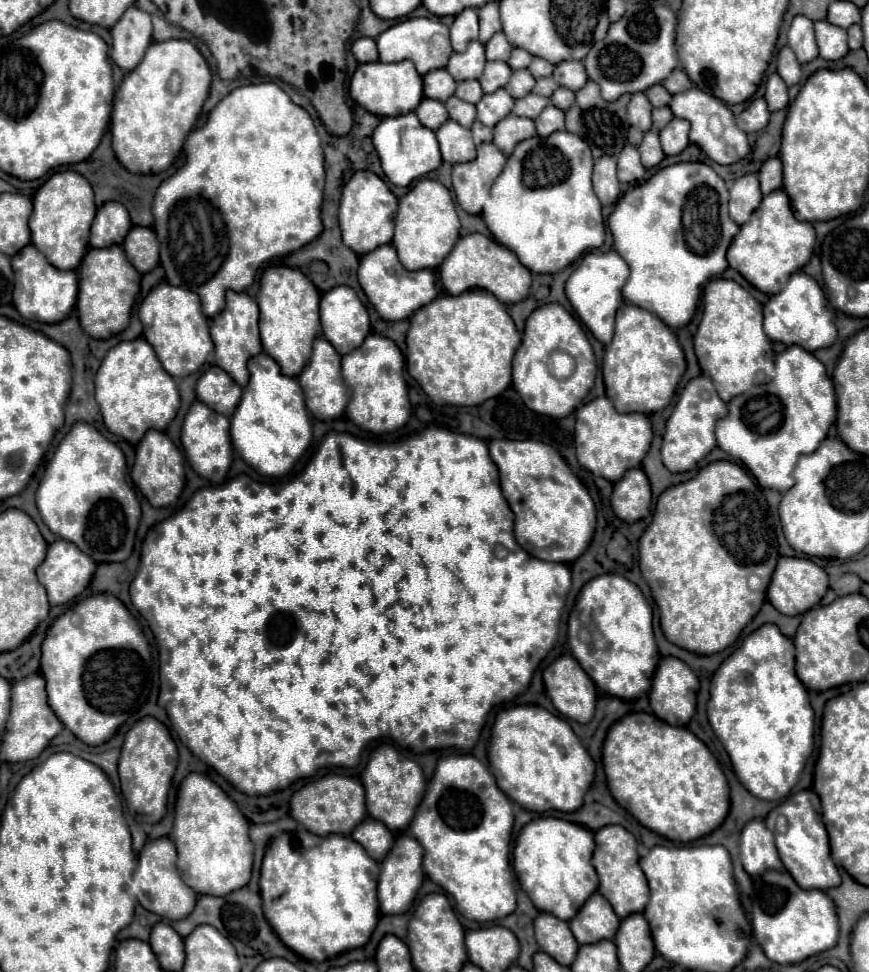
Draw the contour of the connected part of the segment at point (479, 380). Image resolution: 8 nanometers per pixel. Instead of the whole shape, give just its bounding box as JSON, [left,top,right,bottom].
[406,290,520,406]

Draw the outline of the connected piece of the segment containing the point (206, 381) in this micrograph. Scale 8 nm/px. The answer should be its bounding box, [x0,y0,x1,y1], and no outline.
[196,366,242,418]

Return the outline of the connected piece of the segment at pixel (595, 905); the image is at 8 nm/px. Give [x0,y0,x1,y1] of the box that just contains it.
[570,892,620,944]

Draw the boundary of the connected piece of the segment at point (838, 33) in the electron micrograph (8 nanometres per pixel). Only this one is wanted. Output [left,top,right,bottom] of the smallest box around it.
[814,20,848,60]

